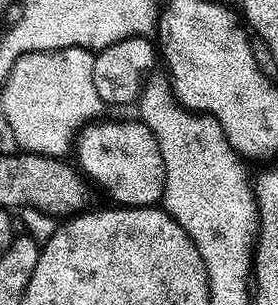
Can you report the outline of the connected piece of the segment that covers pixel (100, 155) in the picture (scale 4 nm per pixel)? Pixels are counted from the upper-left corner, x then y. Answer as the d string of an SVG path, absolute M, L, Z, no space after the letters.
M134 121L88 122L73 144L74 162L92 184L95 182L112 199L112 204L121 207L154 207L163 197L167 166L161 157L157 137L153 137L143 122Z

